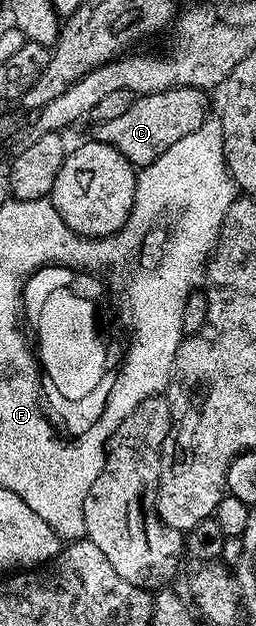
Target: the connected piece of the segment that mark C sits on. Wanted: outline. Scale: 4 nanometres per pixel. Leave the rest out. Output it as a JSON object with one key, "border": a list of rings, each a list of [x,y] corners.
{"border":[[[173,87],[160,93],[139,95],[128,113],[113,121],[93,124],[93,142],[112,145],[120,153],[124,153],[126,160],[133,163],[135,168],[144,168],[156,161],[156,157],[160,157],[164,149],[172,149],[172,145],[176,145],[180,137],[188,137],[188,133],[200,129],[200,125],[206,123],[211,114],[210,99],[206,95],[209,94],[201,87]]]}

